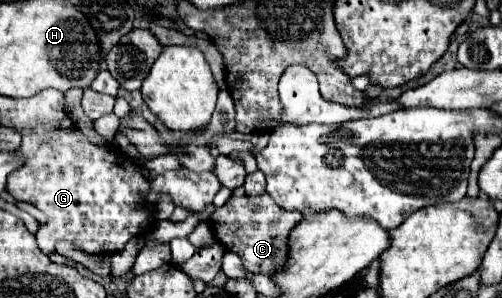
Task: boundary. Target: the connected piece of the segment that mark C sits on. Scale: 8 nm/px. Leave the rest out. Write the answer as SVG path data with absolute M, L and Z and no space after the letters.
M269 194L261 196L241 196L229 198L223 208L215 210L211 216L211 226L215 238L223 242L223 246L241 256L243 266L251 272L275 274L283 268L289 258L289 232L303 218L299 210L281 208Z

